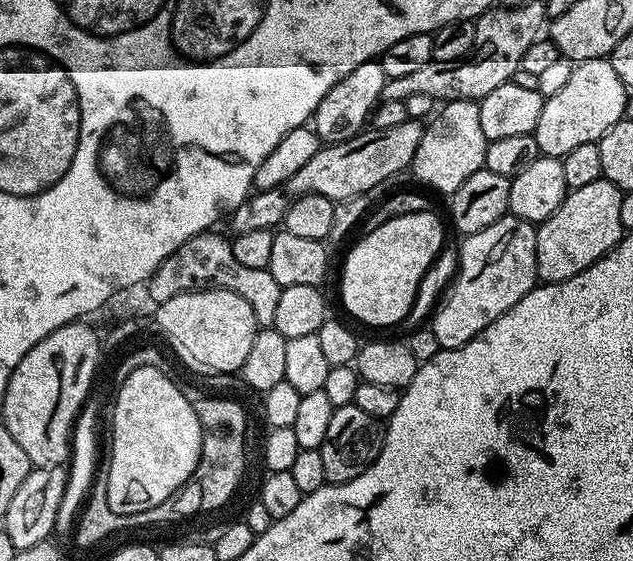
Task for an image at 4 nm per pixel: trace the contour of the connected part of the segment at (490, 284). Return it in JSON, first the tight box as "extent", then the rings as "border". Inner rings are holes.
{"extent":[428,216,539,350],"border":[[[507,216],[488,224],[488,228],[480,232],[465,235],[461,241],[456,277],[440,304],[434,306],[428,322],[428,329],[436,332],[436,340],[443,350],[455,350],[471,342],[484,328],[488,328],[488,324],[533,290],[539,281],[535,223]]]}

